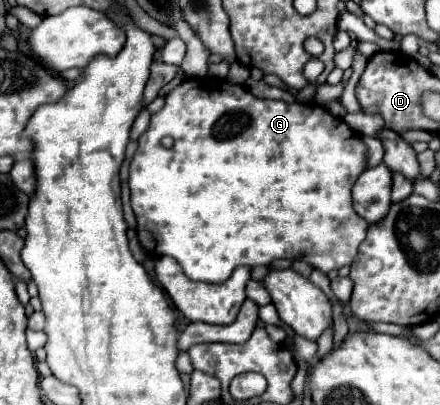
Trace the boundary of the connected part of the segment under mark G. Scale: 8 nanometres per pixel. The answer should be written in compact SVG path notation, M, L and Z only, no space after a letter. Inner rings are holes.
M187 78L175 90L165 96L165 108L151 116L149 128L137 140L137 152L129 164L129 188L131 208L137 218L137 236L143 248L151 254L173 256L183 272L197 282L225 282L237 266L269 266L273 260L303 260L323 274L351 266L359 254L359 246L365 240L369 224L353 210L351 188L359 174L367 168L367 146L363 136L353 132L341 118L335 118L319 104L287 104L283 100L255 98L245 86L231 84L227 80L211 80L203 86L201 78ZM163 136L171 136L175 142L171 148L161 144Z

